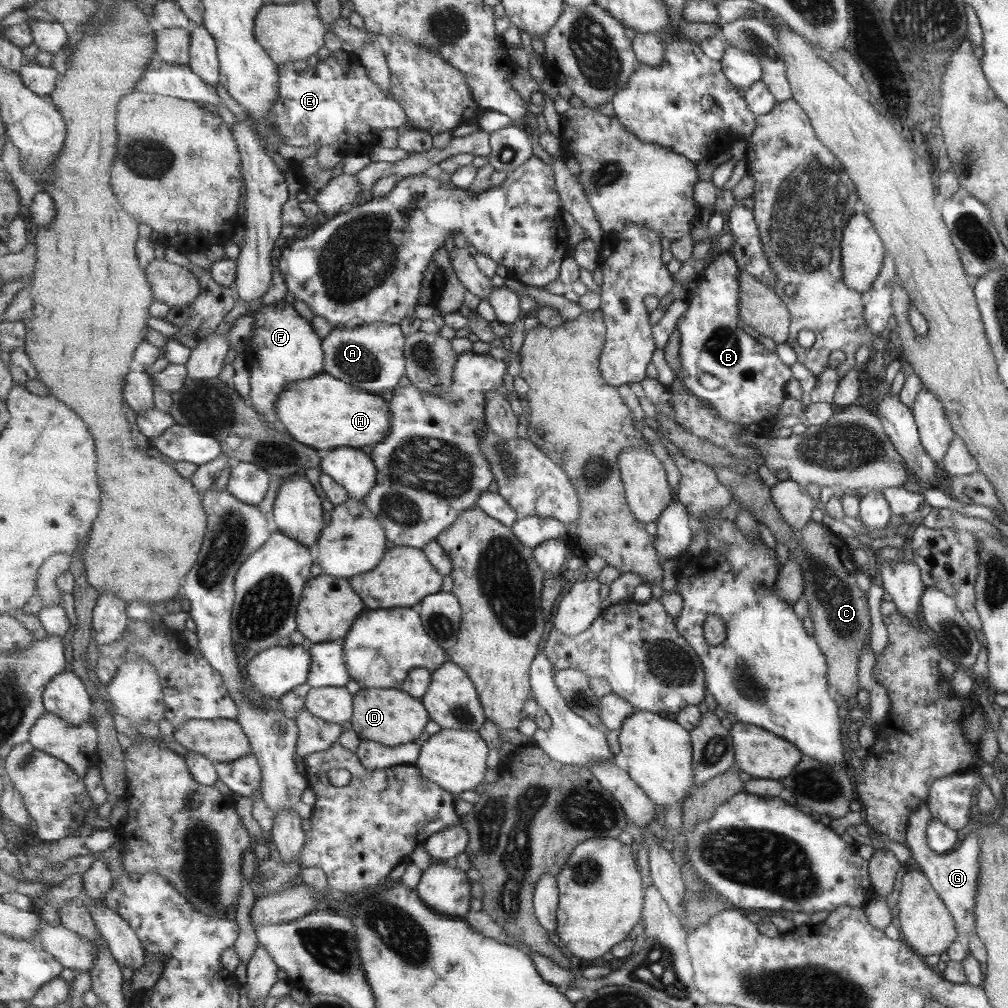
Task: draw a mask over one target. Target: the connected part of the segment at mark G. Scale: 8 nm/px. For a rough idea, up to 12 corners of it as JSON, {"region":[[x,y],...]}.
{"region":[[925,803],[908,819],[905,846],[956,920],[974,932],[979,834],[955,850],[929,850]]}

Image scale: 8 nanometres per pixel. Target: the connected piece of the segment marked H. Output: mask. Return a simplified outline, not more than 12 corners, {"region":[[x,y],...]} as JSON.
{"region":[[328,373],[278,398],[289,434],[315,450],[392,433],[390,402]]}

